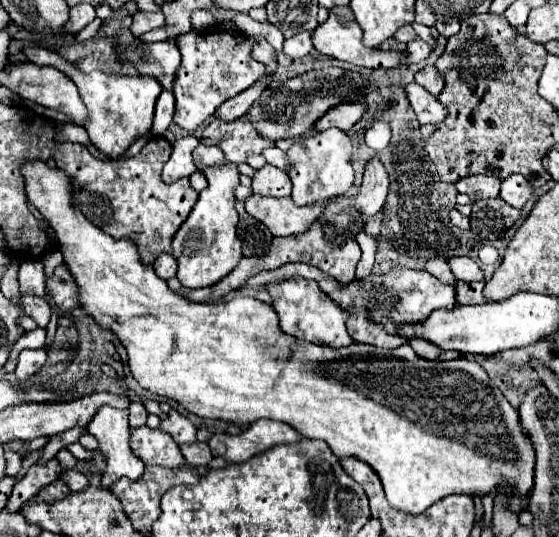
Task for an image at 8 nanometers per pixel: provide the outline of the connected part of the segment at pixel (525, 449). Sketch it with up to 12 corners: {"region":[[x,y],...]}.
{"region":[[22,167],[84,311],[144,389],[290,423],[394,509],[534,485],[464,357],[306,343],[254,297],[190,303]]}

